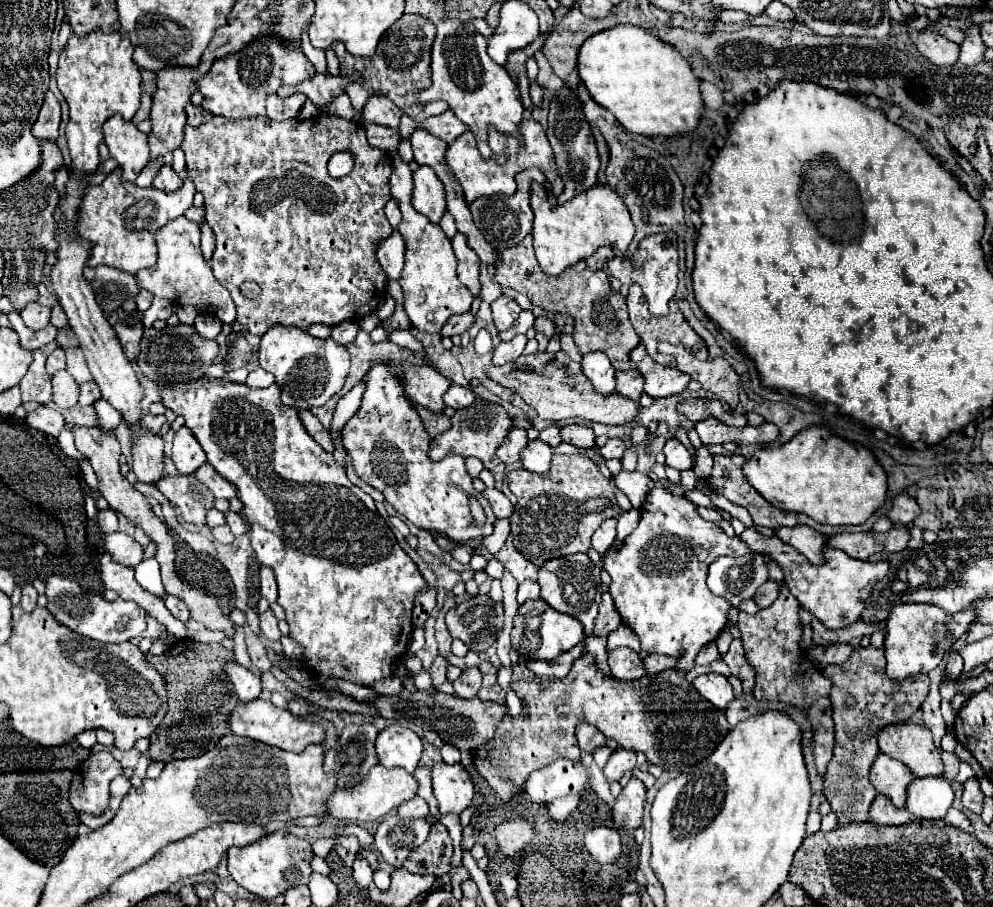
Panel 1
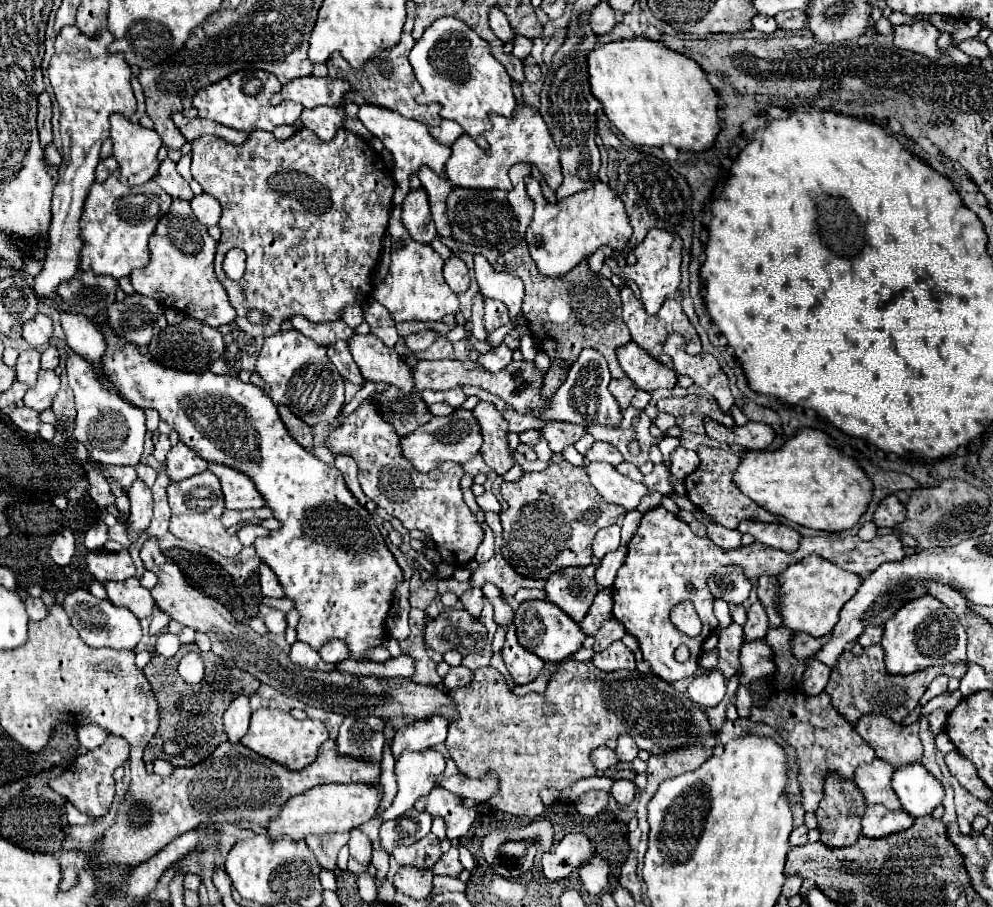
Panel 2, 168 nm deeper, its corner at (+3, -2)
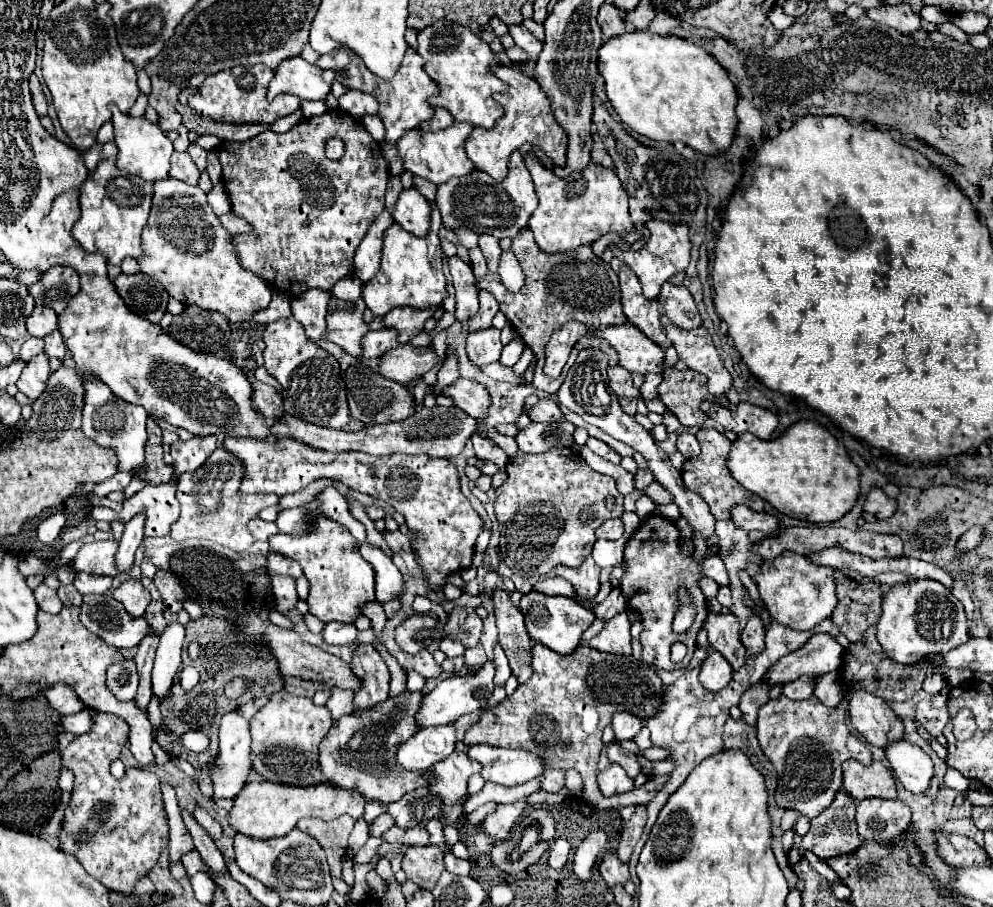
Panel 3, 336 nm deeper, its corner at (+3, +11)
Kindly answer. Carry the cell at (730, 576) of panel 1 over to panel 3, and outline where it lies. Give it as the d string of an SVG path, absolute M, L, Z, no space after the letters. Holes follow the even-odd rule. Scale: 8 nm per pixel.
M708 556L708 558L704 558L702 566L704 566L704 576L706 578L712 578L720 586L728 586L730 584L726 566L724 566L724 562L722 562L720 556Z

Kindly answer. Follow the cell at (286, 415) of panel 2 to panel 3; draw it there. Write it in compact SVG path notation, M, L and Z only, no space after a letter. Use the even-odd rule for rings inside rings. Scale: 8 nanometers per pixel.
M250 370L246 372L246 376L250 378L250 384L252 384L252 390L254 390L254 394L252 394L252 406L254 406L254 410L258 410L258 414L262 414L268 420L280 418L284 414L280 394L272 386L258 382Z

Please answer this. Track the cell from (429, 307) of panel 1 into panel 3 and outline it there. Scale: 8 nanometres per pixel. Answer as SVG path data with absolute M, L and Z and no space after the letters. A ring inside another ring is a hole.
M430 203L431 222L428 234L424 238L418 238L402 226L392 224L384 232L384 244L382 244L382 258L380 258L380 270L370 282L362 286L362 300L366 302L366 308L378 316L384 318L392 308L398 306L412 306L412 308L430 308L440 306L446 298L446 278L442 272L442 248L438 240L438 232L442 226L441 214L435 203Z

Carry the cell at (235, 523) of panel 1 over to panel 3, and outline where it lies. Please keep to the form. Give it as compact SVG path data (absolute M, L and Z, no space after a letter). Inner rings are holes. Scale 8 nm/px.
M260 518L252 520L252 522L248 524L248 528L250 528L250 532L252 532L252 536L254 536L256 540L268 540L270 536L274 536L274 534L278 532L278 526L276 526L274 522L264 522L264 520L260 520Z

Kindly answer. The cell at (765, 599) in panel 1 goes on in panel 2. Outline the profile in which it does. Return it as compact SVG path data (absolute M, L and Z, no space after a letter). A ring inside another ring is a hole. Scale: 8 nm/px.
M754 603L748 609L748 623L744 625L744 635L746 641L754 641L754 639L762 639L768 631L768 619L766 619L766 609L762 609L762 603Z

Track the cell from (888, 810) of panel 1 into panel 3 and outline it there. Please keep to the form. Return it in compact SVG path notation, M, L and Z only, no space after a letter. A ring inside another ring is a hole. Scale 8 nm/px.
M862 800L856 806L856 824L862 840L890 844L910 826L910 808L900 800Z

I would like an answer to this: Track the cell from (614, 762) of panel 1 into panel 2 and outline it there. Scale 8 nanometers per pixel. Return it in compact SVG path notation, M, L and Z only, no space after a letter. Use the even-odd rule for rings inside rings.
M622 735L618 739L618 745L616 745L616 755L618 755L618 761L620 763L632 763L636 757L638 757L638 745L634 743L634 739L630 735Z

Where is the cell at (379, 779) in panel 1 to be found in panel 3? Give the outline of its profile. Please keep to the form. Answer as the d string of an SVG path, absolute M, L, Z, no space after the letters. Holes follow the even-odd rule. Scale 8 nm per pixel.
M252 776L250 782L244 786L244 790L234 798L234 806L228 812L228 822L230 828L238 834L246 834L258 840L268 840L288 834L302 818L316 816L322 820L334 820L342 814L350 814L354 820L358 820L364 814L364 798L356 790L350 792L340 786L328 786L328 784L294 788L294 786L264 782Z

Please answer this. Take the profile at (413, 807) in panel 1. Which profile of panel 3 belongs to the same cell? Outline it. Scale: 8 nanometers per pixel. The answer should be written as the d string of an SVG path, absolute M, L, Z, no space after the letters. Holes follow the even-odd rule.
M454 752L430 770L434 778L428 790L432 794L438 794L444 806L452 806L460 798L468 796L466 782L474 772L480 772L480 770L482 770L482 764L468 758L466 752Z

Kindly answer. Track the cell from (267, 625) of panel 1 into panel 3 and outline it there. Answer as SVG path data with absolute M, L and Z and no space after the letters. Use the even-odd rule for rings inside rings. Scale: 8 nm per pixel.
M272 576L272 590L276 596L276 610L288 612L296 606L298 594L296 594L296 580L286 576Z

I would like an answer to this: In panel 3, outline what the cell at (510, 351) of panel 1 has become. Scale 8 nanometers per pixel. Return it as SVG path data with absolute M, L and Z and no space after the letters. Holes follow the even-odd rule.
M486 328L480 332L468 334L468 346L466 346L468 358L476 366L484 366L490 362L496 362L502 352L500 344L500 330Z

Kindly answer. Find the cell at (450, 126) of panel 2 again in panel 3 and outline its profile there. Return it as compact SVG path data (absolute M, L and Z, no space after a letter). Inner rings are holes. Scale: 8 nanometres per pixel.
M436 108L434 118L428 122L428 126L430 126L432 132L436 132L436 130L442 130L442 128L448 128L452 122L454 122L454 118L446 108Z

